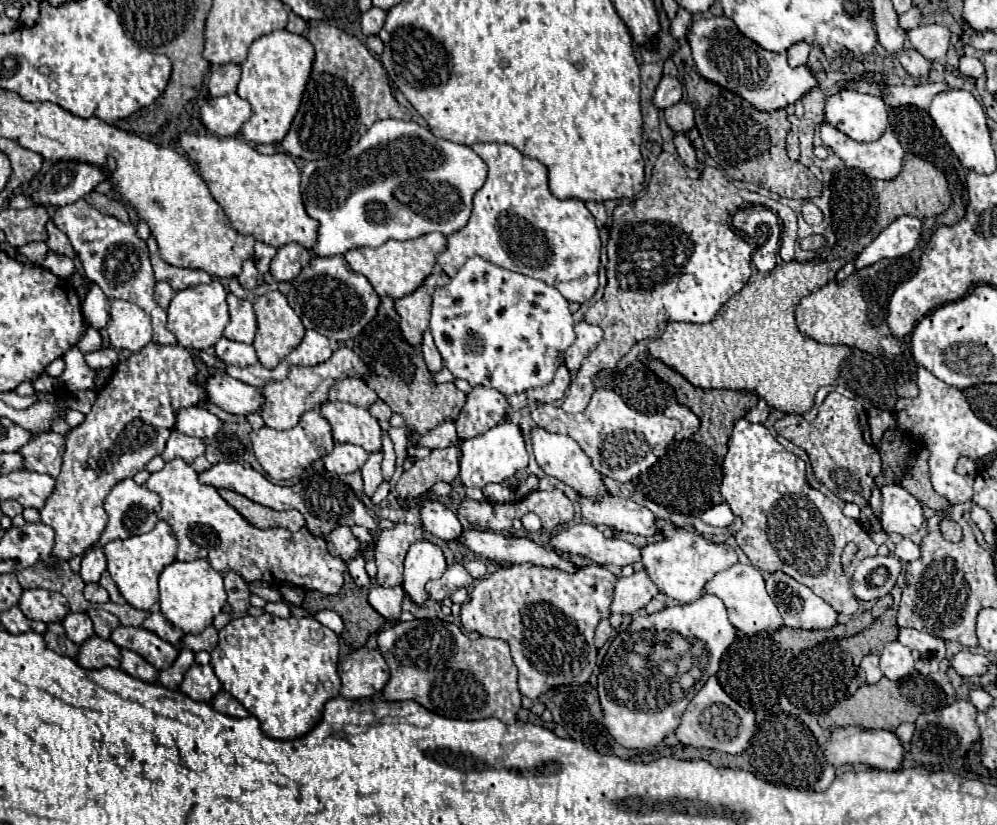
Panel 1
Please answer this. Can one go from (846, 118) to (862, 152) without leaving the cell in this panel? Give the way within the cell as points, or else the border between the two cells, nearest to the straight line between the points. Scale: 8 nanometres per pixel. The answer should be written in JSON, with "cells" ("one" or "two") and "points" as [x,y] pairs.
{"cells":"two","points":[[823,122],[829,123],[833,128],[850,137],[850,139],[860,143],[873,143],[877,141],[885,133],[885,130],[889,128]]}

